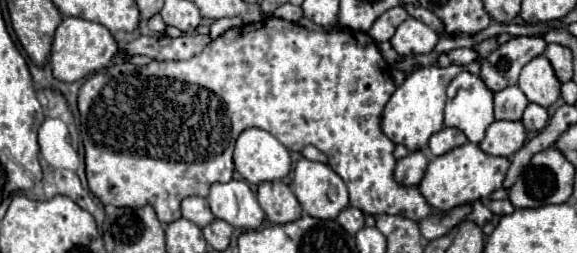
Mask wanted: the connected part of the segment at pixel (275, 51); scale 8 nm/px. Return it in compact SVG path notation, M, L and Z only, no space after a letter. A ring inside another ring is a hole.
M270 17L264 19L262 23L254 23L254 25L246 25L240 29L230 29L226 33L222 33L218 39L210 41L202 53L198 53L196 57L188 59L188 61L152 61L142 69L136 69L132 63L120 63L120 65L112 65L106 67L98 73L94 73L92 77L86 79L86 83L80 87L80 95L78 95L78 109L80 109L80 133L82 133L82 143L86 149L86 179L88 179L88 187L90 191L104 203L104 205L114 205L114 207L144 207L144 205L152 205L158 219L168 225L176 219L182 217L180 213L180 203L186 197L192 195L200 195L200 197L208 197L210 187L214 183L228 183L234 175L234 161L232 161L232 153L234 153L234 143L238 139L238 135L248 129L248 127L258 127L264 129L268 133L272 133L288 151L302 151L306 145L314 145L318 147L322 153L328 155L330 159L330 167L342 177L342 181L348 187L350 193L350 207L360 209L362 213L388 213L388 215L404 215L408 219L414 221L422 221L424 217L428 217L432 213L430 205L424 201L424 197L420 197L418 187L402 187L392 179L394 173L394 165L396 159L392 155L394 151L394 143L382 133L382 111L384 105L388 103L388 97L392 97L392 93L396 91L394 81L392 81L392 73L390 73L390 65L384 61L384 57L378 51L376 41L368 35L368 33L356 33L352 29L342 29L342 31L310 31L298 23L286 21L286 19L278 19L278 17ZM188 87L188 91L192 93L194 103L180 103L178 101L178 89Z

